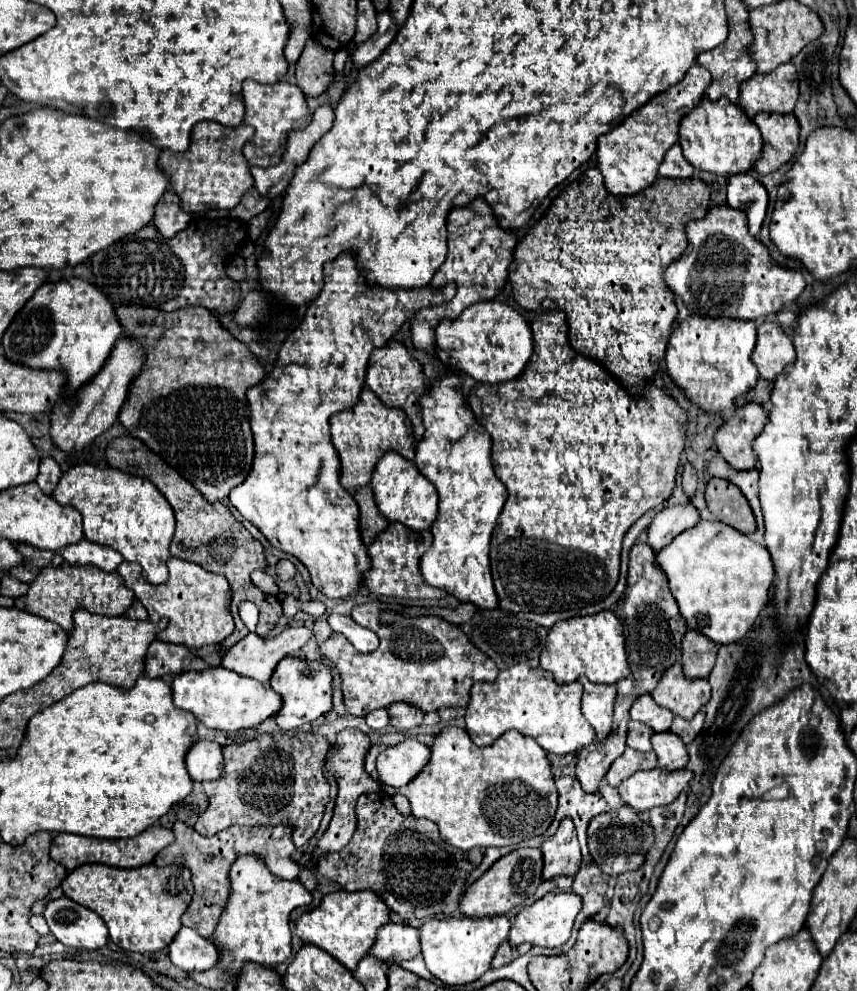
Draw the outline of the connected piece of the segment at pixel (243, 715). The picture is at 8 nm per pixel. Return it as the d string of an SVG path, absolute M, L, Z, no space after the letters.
M210 667L206 671L186 671L172 683L174 705L182 711L190 711L200 723L218 731L252 729L264 723L282 709L282 697L268 685L246 679L224 667Z

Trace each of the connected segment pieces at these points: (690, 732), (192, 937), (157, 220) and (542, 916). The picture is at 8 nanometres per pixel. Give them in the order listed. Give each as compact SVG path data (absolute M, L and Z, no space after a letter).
M698 713L694 715L694 719L682 719L682 717L676 717L670 731L676 733L686 745L694 741L694 737L698 735L698 731L702 729L702 723L704 723L704 713Z
M182 927L168 945L170 961L186 973L208 971L218 961L218 951L210 939L200 937L194 929Z
M168 189L162 201L156 205L156 215L154 215L154 225L158 231L166 237L174 237L178 231L186 229L190 223L192 215L182 211L180 199L174 189Z
M552 891L544 895L542 899L534 901L528 907L522 907L518 915L512 921L512 929L508 935L508 943L512 947L518 947L520 943L530 943L538 947L562 947L572 931L572 923L582 907L582 899L574 895L572 891Z

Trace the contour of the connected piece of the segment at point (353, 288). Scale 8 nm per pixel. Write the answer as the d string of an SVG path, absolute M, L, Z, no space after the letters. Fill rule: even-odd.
M340 255L334 263L326 263L324 287L318 299L306 309L298 327L292 329L282 343L272 371L246 395L254 435L254 463L244 483L234 487L228 499L244 519L262 531L272 547L298 557L310 571L316 589L326 597L338 599L352 595L362 585L362 575L370 567L366 547L362 547L358 535L358 505L340 485L340 459L330 441L328 421L332 413L358 403L370 353L384 347L416 311L448 303L454 295L454 285L442 291L430 291L430 287L426 291L370 291L370 287L362 283L354 259Z

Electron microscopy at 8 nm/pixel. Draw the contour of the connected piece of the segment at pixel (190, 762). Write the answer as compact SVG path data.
M196 741L186 753L186 767L194 781L220 779L224 769L222 747L214 741Z

